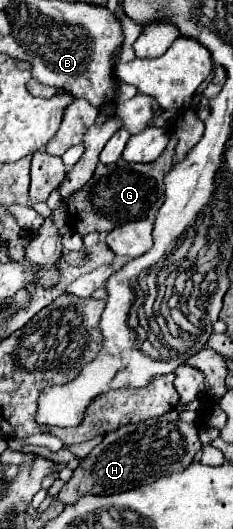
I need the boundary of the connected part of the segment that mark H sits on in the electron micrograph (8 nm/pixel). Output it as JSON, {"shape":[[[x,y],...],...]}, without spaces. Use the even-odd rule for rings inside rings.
{"shape":[[[160,415],[142,423],[124,425],[104,437],[78,465],[72,479],[60,491],[58,499],[66,505],[74,505],[84,495],[112,495],[148,485],[160,477],[184,471],[194,455],[202,449],[198,429],[190,423],[180,421],[178,415]]]}

